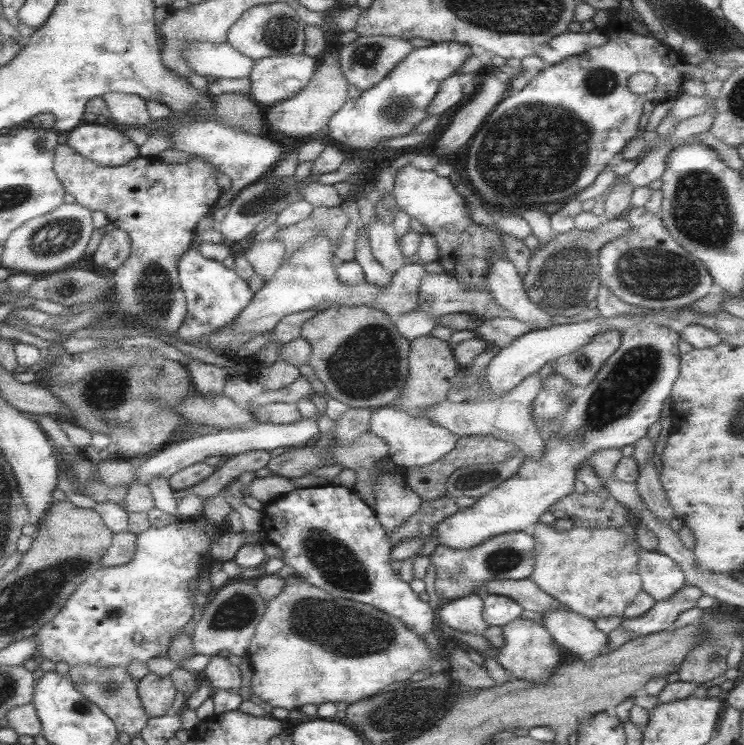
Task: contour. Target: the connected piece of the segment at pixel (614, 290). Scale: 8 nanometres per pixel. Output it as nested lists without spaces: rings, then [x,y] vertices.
[[[645,207],[630,210],[622,216],[629,222],[628,235],[619,237],[605,244],[599,252],[599,282],[622,302],[645,309],[674,309],[685,308],[689,304],[704,298],[713,285],[712,277],[695,256],[684,250],[668,233],[659,214],[647,211]]]

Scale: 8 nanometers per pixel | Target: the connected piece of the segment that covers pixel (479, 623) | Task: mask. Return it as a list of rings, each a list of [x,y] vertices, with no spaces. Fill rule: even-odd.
[[[470,594],[445,603],[439,612],[439,622],[462,634],[484,634],[489,624],[483,619],[483,599]]]

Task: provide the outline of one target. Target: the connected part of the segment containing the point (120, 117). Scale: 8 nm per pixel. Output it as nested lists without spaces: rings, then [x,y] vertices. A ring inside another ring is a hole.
[[[109,93],[102,98],[116,127],[150,128],[157,124],[148,114],[146,100],[140,96]]]

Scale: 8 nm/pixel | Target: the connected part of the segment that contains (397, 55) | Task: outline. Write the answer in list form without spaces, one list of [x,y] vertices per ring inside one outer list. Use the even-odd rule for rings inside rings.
[[[362,36],[355,39],[352,43],[343,45],[340,49],[339,60],[344,73],[344,79],[355,86],[361,93],[382,81],[389,72],[406,55],[414,49],[409,40],[402,38],[392,38],[388,36]]]

